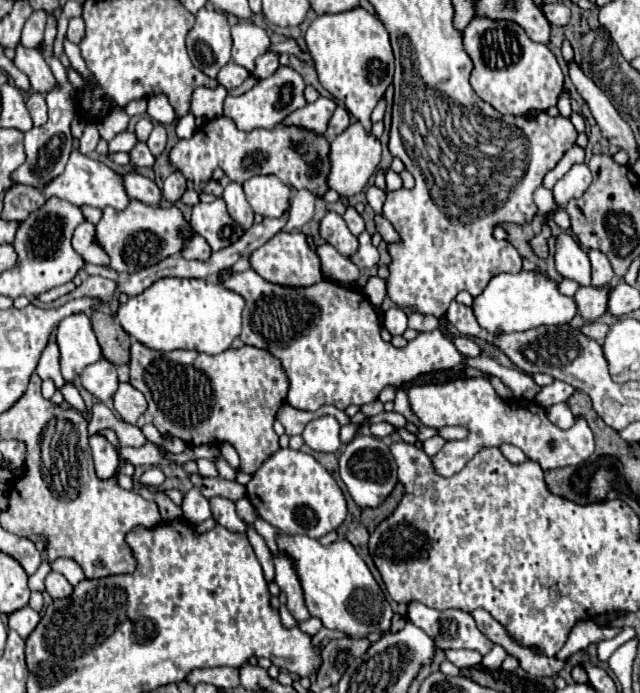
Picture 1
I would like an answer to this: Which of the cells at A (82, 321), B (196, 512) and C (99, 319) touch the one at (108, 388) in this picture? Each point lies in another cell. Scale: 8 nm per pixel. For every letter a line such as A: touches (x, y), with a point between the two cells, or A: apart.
A: touches (90, 364)
B: apart
C: touches (109, 361)

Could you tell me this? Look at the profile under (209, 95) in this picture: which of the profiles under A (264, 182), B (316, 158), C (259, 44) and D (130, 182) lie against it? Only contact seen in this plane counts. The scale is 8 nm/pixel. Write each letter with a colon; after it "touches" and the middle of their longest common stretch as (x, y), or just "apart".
A: apart
B: touches (215, 117)
C: apart
D: apart

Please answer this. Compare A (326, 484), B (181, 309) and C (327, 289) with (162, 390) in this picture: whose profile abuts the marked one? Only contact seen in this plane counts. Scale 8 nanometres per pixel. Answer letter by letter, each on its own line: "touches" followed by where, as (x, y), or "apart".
A: touches (265, 459)
B: touches (179, 349)
C: touches (279, 360)

